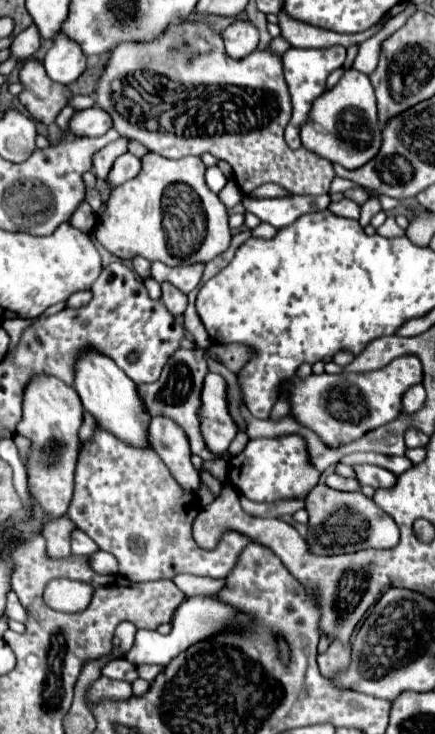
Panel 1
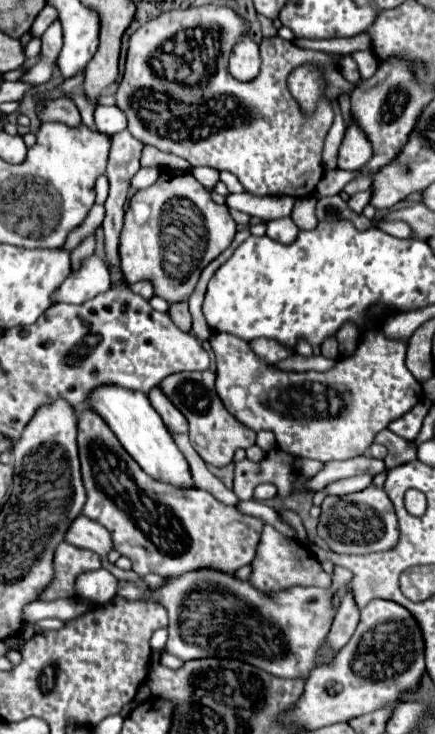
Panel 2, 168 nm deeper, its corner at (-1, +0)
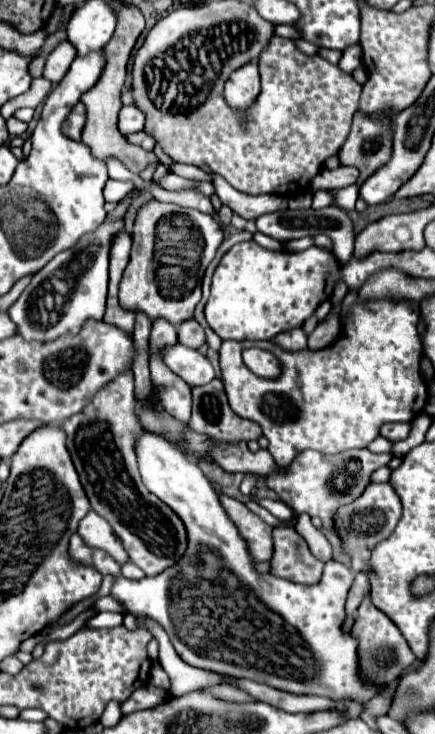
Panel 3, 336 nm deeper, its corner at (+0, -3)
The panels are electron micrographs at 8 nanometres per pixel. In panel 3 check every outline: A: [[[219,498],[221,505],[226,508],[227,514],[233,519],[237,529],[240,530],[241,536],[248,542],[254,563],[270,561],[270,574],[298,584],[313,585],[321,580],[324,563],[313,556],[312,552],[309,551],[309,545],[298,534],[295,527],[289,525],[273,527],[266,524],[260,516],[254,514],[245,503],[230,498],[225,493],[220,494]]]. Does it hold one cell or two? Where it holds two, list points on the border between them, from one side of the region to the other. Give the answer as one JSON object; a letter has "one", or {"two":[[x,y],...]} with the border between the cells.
{"A":{"two":[[274,527],[271,533],[273,553],[270,560]]}}

